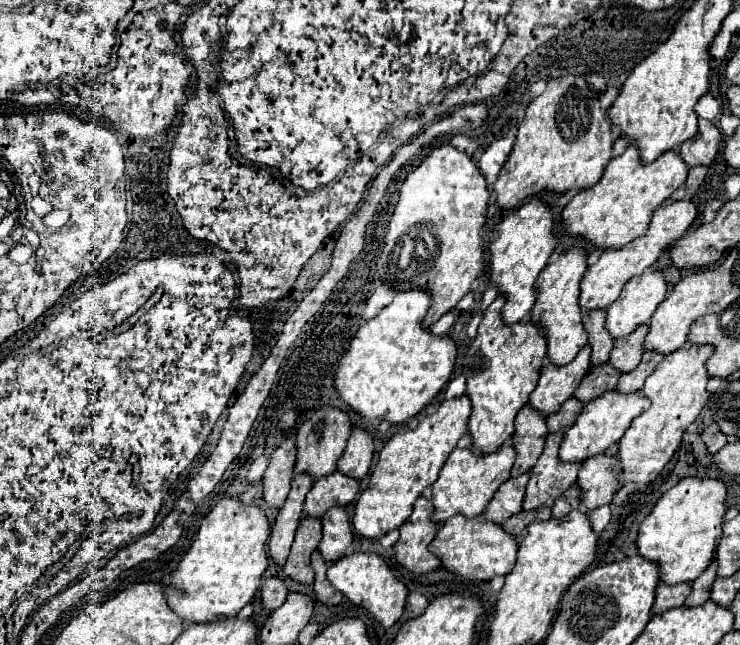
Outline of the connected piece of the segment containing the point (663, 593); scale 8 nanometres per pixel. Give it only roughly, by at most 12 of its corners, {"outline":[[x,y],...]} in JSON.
{"outline":[[660,583],[652,613],[682,607],[692,583]]}

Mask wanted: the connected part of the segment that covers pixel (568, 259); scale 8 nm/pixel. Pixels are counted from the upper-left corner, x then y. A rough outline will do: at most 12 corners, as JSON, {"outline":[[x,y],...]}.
{"outline":[[584,247],[550,263],[538,281],[532,321],[548,357],[570,363],[588,343],[580,283]]}

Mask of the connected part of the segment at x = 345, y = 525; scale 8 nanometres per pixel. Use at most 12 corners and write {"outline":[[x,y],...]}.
{"outline":[[334,505],[322,517],[318,545],[326,563],[348,553],[348,509]]}

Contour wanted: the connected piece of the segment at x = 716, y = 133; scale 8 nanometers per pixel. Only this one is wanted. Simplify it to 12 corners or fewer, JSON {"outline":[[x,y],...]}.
{"outline":[[698,121],[698,135],[680,145],[690,165],[710,165],[722,133],[708,121]]}

